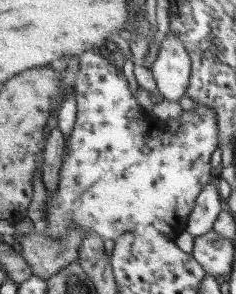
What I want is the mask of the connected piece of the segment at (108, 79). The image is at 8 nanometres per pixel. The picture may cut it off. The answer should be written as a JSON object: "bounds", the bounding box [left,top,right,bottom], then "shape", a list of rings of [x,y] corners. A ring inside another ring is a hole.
{"bounds":[44,52,217,240],"shape":[[[85,52],[80,57],[79,71],[76,76],[75,90],[78,101],[78,114],[71,138],[66,140],[64,166],[61,168],[59,192],[48,194],[47,210],[45,211],[44,234],[61,239],[65,231],[71,227],[83,229],[83,236],[95,231],[101,240],[115,240],[129,226],[149,226],[173,238],[183,230],[187,216],[194,205],[194,200],[203,186],[210,181],[213,173],[209,159],[217,145],[217,120],[211,108],[196,103],[191,110],[181,110],[179,126],[170,133],[163,130],[161,142],[143,142],[143,114],[135,98],[131,98],[125,78],[115,72],[101,54]]]}

